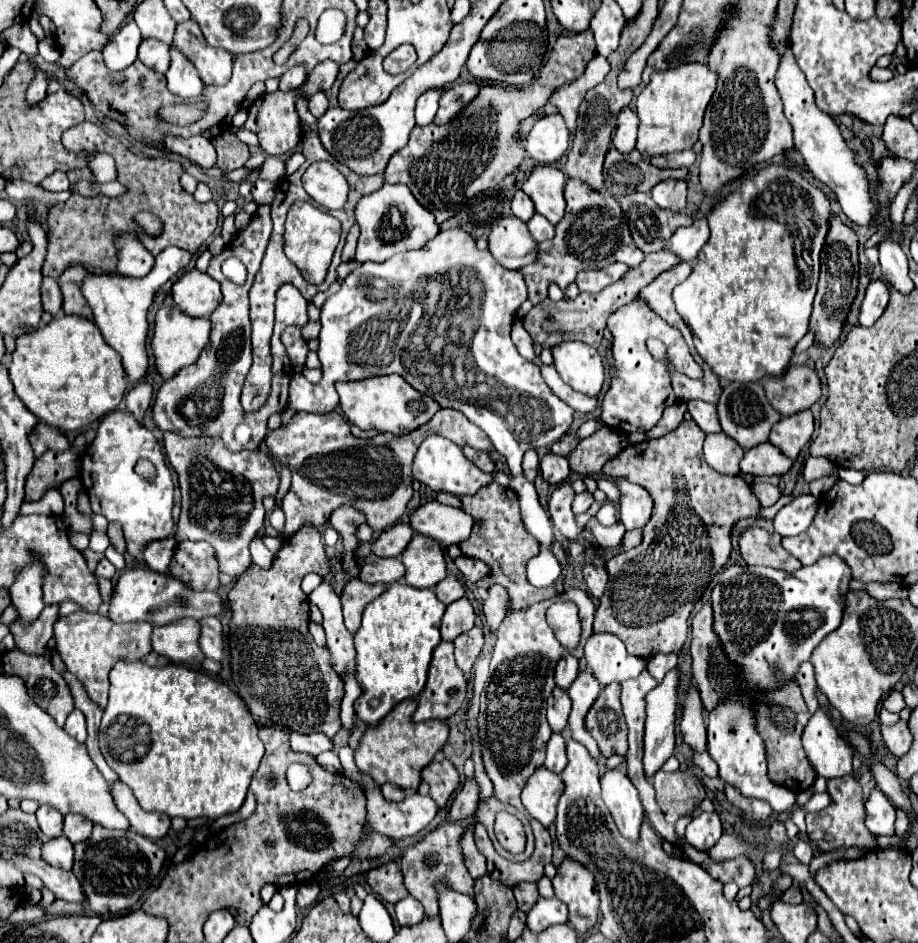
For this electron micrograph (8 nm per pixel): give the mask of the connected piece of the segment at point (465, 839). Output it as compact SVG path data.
M476 813L472 815L472 819L468 821L464 833L462 833L462 839L460 839L460 851L464 855L464 865L468 869L468 873L476 879L476 877L482 877L486 873L486 859L484 855L476 849L474 845L474 833L472 833L472 827L474 827L474 817Z

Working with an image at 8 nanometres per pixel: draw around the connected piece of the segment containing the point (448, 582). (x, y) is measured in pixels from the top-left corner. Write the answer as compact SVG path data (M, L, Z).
M448 575L444 581L440 581L440 583L434 587L434 591L436 591L438 599L440 599L444 605L450 605L452 601L456 601L456 599L460 599L460 597L466 595L462 583L460 583L456 577L452 577L452 575Z

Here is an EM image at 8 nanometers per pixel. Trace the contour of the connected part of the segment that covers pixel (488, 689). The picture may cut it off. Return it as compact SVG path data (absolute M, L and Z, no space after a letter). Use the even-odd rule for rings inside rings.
M570 589L560 593L554 599L540 601L526 611L516 611L508 615L500 629L498 641L494 645L494 657L490 663L490 683L484 685L480 697L480 717L478 717L478 737L482 745L482 761L486 775L494 785L494 797L498 801L508 801L514 807L522 807L520 791L524 789L528 777L544 765L546 743L552 735L552 729L546 721L546 701L552 695L554 685L554 667L556 661L572 653L578 659L584 655L584 643L592 635L592 619L594 619L594 601L586 591ZM556 601L574 601L578 605L578 615L582 621L582 637L580 645L572 651L564 649L552 629L546 625L544 613Z

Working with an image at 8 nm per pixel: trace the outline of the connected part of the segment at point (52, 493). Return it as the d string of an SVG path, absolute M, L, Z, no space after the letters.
M50 489L40 501L34 503L24 503L20 507L20 515L28 513L50 513L50 515L60 515L64 509L64 499L58 489Z

